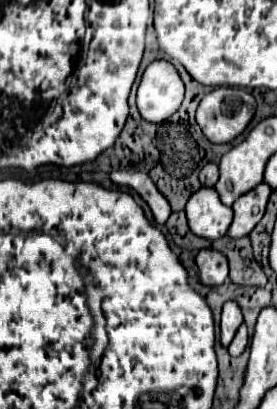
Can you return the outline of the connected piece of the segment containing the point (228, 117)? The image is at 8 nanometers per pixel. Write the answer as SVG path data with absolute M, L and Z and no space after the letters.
M222 86L202 98L196 122L210 142L226 144L244 132L254 112L256 100L248 90Z

